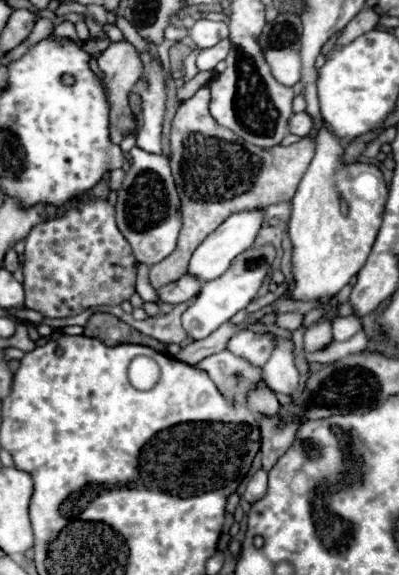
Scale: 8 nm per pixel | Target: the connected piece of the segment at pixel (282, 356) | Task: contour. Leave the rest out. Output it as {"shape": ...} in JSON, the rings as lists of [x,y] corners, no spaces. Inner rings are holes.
{"shape":[[[275,337],[275,349],[267,365],[263,367],[265,383],[281,395],[293,395],[299,385],[299,371],[293,361],[293,343],[291,339]]]}

